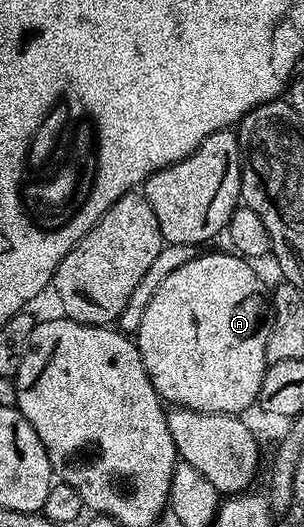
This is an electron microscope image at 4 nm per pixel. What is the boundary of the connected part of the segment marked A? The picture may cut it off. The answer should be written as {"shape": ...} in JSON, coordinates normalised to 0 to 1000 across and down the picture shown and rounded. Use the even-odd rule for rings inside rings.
{"shape":[[[661,478],[625,499],[586,507],[586,514],[563,518],[549,526],[546,537],[533,537],[533,545],[520,545],[520,552],[507,552],[507,567],[493,567],[493,575],[480,583],[480,598],[467,598],[467,613],[441,634],[441,645],[461,662],[467,689],[480,696],[487,715],[497,719],[513,744],[526,748],[543,763],[563,765],[569,761],[563,765],[569,770],[664,780],[668,784],[789,787],[799,786],[799,776],[816,776],[826,769],[839,770],[845,767],[855,736],[862,734],[862,719],[868,717],[868,702],[888,691],[875,681],[875,651],[895,626],[895,581],[888,577],[885,550],[878,546],[868,550],[868,541],[855,535],[852,522],[816,505],[826,501],[773,478],[747,478]]]}

